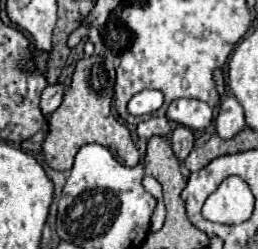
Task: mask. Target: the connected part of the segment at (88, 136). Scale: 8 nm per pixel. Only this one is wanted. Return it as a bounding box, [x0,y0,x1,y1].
[43,55,139,171]

